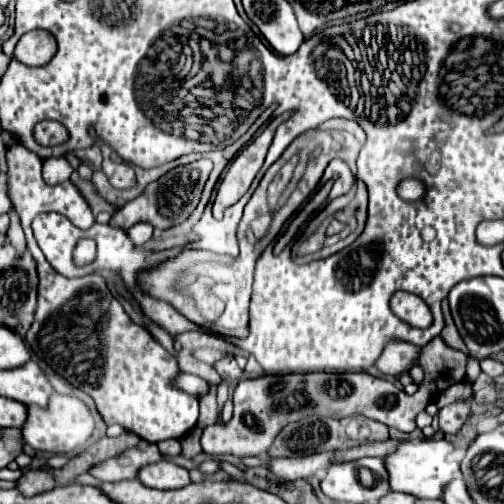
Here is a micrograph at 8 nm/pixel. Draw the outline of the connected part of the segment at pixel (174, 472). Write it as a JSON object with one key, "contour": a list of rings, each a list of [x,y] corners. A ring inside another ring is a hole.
{"contour":[[[163,459],[155,465],[149,465],[147,469],[141,469],[139,481],[153,489],[181,489],[191,483],[189,471],[167,459]]]}

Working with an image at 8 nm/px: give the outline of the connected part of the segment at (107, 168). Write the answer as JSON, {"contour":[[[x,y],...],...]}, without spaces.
{"contour":[[[105,157],[103,159],[103,173],[109,177],[113,187],[131,189],[137,185],[135,173],[127,163],[113,163],[113,161],[109,161],[109,157]]]}

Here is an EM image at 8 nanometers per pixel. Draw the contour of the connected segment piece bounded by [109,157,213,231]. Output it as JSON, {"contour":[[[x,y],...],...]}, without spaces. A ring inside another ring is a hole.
{"contour":[[[207,157],[171,169],[161,179],[149,183],[139,197],[135,197],[133,201],[127,201],[123,207],[119,207],[113,213],[109,223],[115,225],[115,227],[121,227],[123,231],[127,231],[131,225],[135,225],[139,221],[147,221],[147,223],[151,223],[157,229],[165,229],[165,227],[171,227],[175,223],[185,221],[185,217],[197,207],[201,191],[203,191],[203,185],[205,185],[211,169],[213,169],[213,163]]]}

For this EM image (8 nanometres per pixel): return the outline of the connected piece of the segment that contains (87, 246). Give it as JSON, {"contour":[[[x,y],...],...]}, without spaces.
{"contour":[[[81,239],[75,247],[75,263],[77,265],[89,265],[95,259],[95,241],[93,239]]]}

